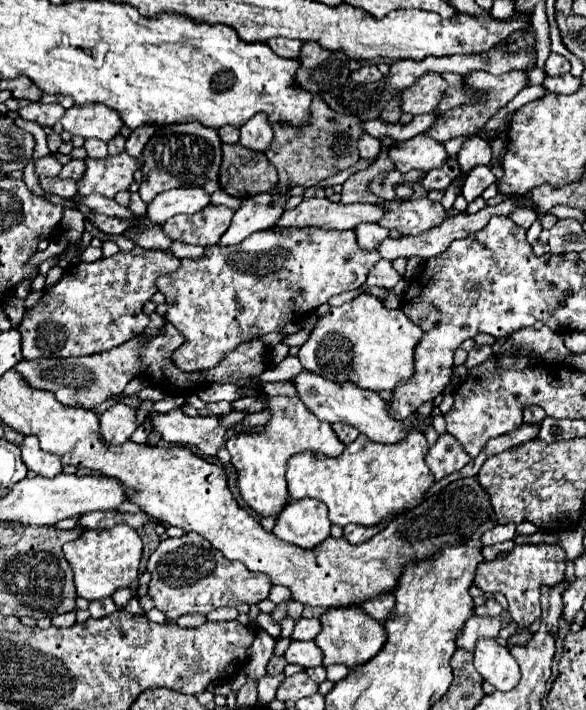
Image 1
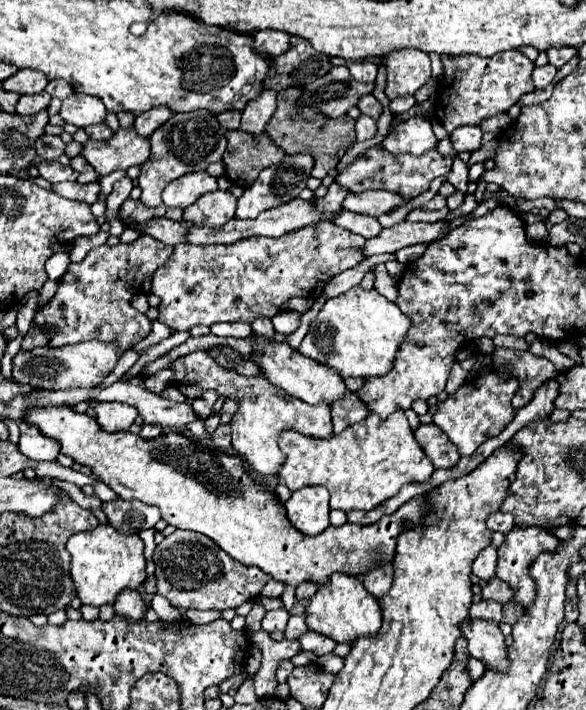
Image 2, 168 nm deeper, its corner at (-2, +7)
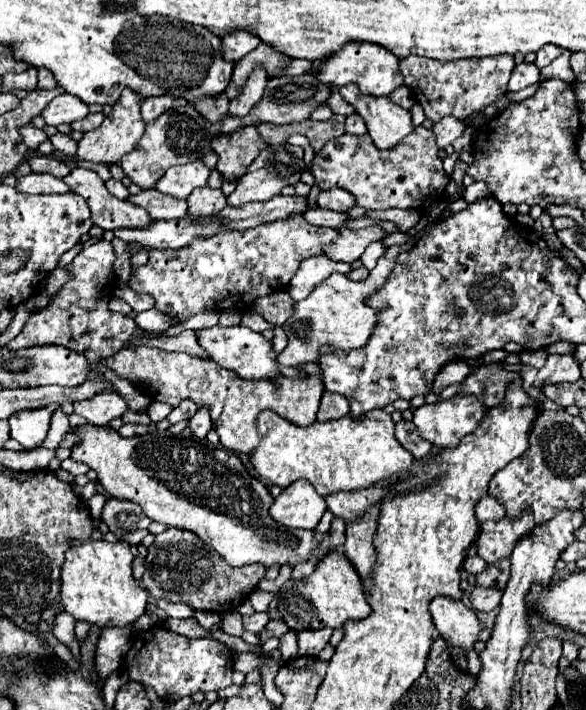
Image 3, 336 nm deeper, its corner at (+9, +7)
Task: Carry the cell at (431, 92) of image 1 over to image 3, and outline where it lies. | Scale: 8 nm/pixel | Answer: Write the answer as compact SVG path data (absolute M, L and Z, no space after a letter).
M348 43L344 49L322 61L318 79L334 87L342 87L346 83L358 83L362 93L374 97L390 95L394 89L404 85L404 77L400 73L400 59L392 57L388 49L380 49L380 45L372 45L372 43Z

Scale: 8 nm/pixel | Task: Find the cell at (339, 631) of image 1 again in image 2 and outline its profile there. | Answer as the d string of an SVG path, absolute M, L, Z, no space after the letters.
M335 573L309 599L309 605L305 607L305 621L307 621L307 627L315 633L333 637L337 643L345 643L345 641L353 643L359 637L375 635L379 631L381 607L379 607L379 601L363 587L363 583L357 577Z

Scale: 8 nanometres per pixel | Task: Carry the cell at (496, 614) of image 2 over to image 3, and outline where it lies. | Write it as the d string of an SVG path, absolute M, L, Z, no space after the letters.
M474 587L470 593L470 603L476 611L492 611L500 603L502 593L498 589L484 589L484 587Z

